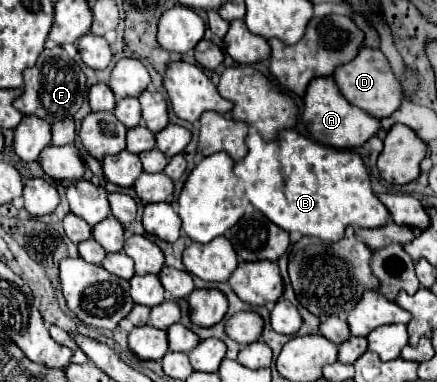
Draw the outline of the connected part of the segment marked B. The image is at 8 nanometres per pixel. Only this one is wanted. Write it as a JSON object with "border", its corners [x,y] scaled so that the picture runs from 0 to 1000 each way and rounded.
{"border":[[[586,338],[563,359],[568,406],[540,427],[535,448],[554,463],[568,526],[636,594],[741,631],[787,620],[796,589],[874,594],[892,558],[856,510],[847,453],[815,395],[741,385],[700,353],[654,338],[636,369],[604,369]]]}

